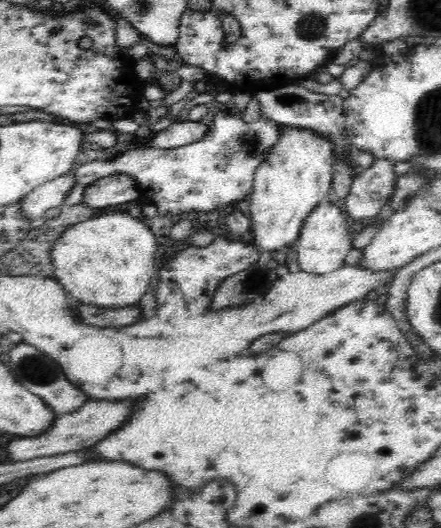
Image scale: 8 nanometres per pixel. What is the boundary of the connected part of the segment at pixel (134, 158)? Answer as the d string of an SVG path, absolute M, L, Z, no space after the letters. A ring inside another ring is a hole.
M238 111L237 115L217 112L211 129L193 143L171 149L131 148L109 160L77 166L72 171L75 185L63 204L78 204L85 186L99 178L122 173L135 179L141 197L155 205L161 217L174 219L180 213L210 212L235 205L249 197L256 170L279 141L281 129L282 125L263 115L247 122Z

